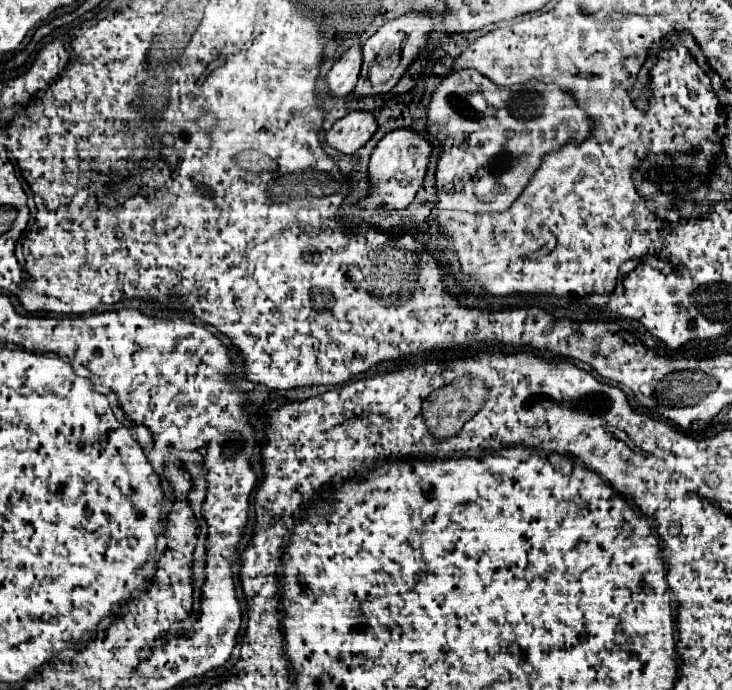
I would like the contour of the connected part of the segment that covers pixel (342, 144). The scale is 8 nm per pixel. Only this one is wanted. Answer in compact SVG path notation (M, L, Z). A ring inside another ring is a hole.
M352 111L334 123L334 127L326 133L326 141L342 153L354 153L370 141L376 129L376 117L370 111Z

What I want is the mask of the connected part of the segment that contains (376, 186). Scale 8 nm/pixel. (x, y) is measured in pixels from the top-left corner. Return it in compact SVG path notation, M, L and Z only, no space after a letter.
M400 127L386 133L370 157L368 173L370 173L372 193L362 201L362 207L368 211L380 209L380 207L406 209L412 203L418 189L422 187L430 155L432 155L432 143L426 137L414 133L412 129Z

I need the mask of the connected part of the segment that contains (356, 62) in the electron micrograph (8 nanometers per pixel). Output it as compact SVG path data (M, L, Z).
M352 45L326 75L328 89L334 97L346 97L354 91L362 67L362 45Z

